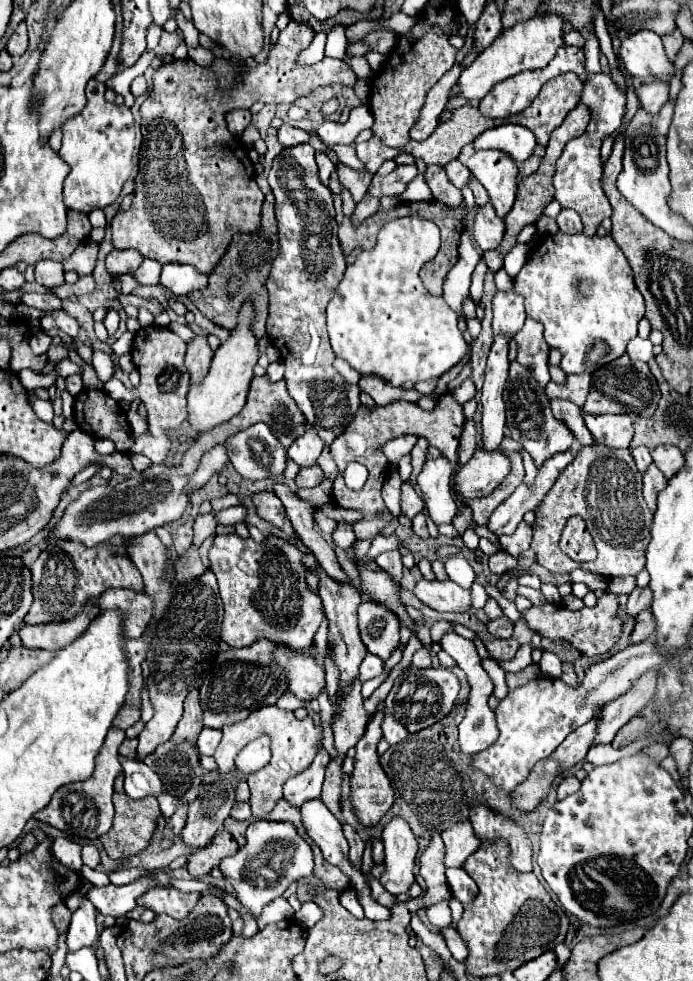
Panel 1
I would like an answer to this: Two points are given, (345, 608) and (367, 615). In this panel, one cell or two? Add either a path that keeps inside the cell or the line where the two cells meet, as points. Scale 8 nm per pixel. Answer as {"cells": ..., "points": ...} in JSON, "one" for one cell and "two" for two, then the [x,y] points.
{"cells":"two","points":[[363,601],[360,604],[360,607],[357,609],[357,623],[361,639],[364,641],[365,647],[368,649],[368,653]]}

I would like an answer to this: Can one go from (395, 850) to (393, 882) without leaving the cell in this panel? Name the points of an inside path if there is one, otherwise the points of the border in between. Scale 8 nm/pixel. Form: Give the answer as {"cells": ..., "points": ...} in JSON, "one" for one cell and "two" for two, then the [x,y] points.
{"cells":"one","points":[[396,866]]}

